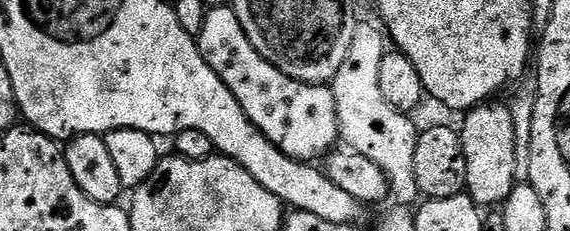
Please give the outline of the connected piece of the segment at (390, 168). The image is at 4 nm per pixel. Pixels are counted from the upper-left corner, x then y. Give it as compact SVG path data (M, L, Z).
M356 22L349 53L345 53L341 69L337 69L329 84L333 101L337 101L339 133L350 150L361 153L361 157L369 157L373 165L381 165L391 183L392 200L414 204L420 198L417 176L413 174L413 153L417 153L420 128L415 127L410 114L393 109L393 105L389 105L381 94L381 57L385 54L385 35L376 27L371 23Z

